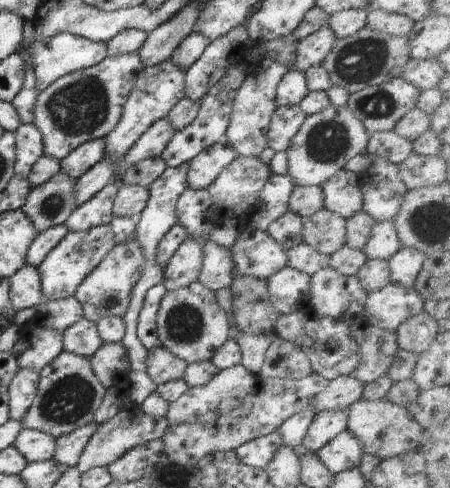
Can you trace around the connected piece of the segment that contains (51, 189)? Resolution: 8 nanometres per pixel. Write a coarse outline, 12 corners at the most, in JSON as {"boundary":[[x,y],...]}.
{"boundary":[[59,171],[20,209],[38,233],[78,207],[75,182]]}

